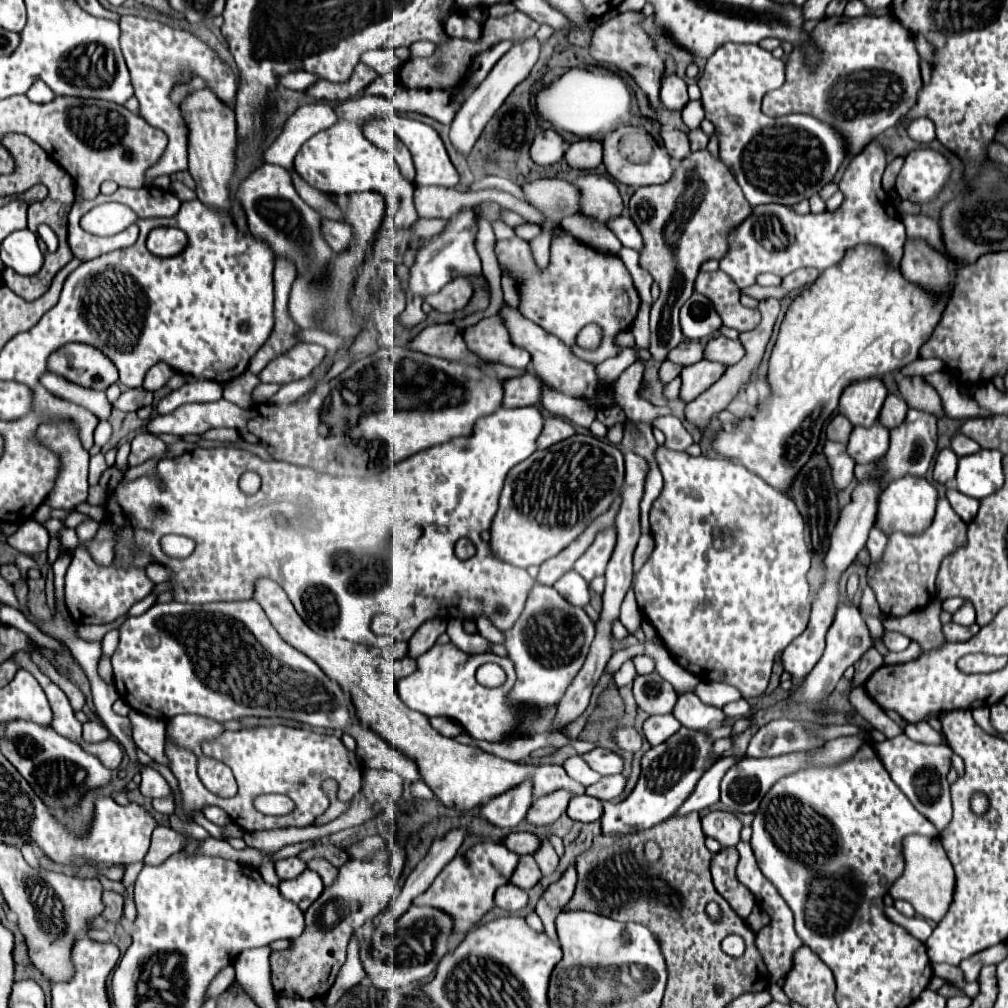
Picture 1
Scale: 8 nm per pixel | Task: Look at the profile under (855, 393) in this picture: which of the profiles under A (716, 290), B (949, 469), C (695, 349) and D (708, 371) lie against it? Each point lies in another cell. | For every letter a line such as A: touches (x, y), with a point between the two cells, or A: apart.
A: apart
B: apart
C: apart
D: apart

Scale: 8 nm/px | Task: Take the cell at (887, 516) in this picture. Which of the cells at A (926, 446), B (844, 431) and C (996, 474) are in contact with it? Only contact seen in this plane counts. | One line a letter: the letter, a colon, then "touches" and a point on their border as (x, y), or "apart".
A: touches (904, 475)
B: apart
C: apart

